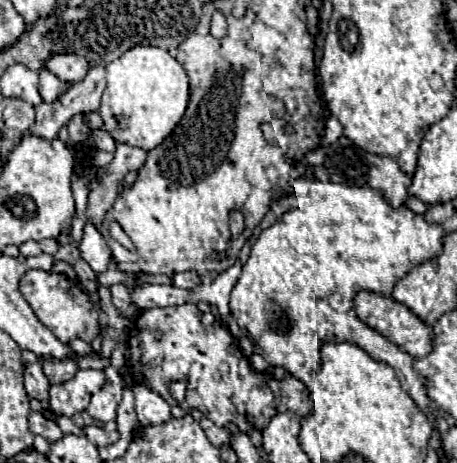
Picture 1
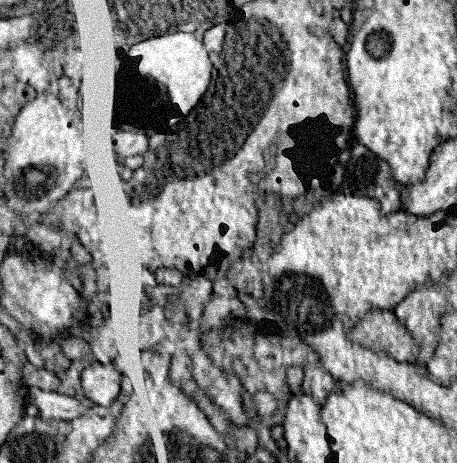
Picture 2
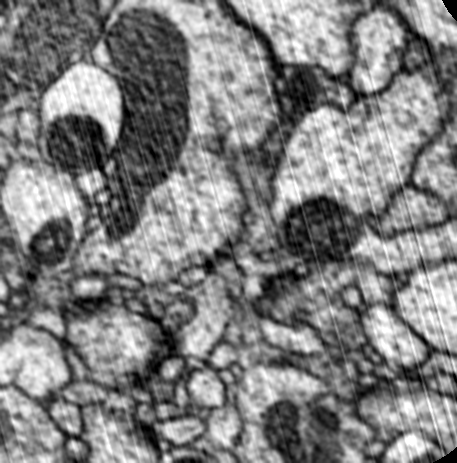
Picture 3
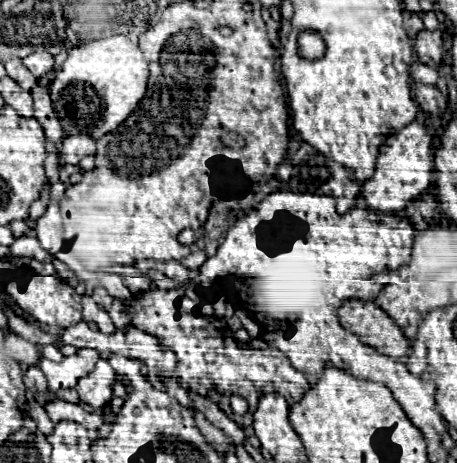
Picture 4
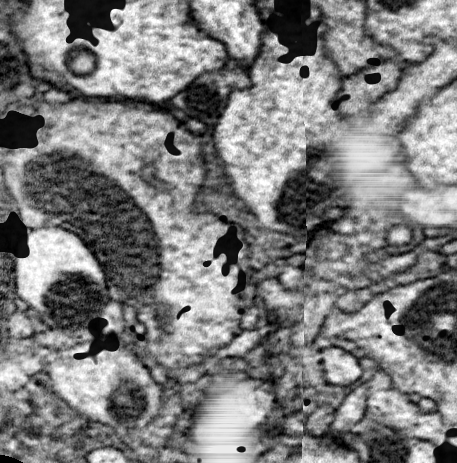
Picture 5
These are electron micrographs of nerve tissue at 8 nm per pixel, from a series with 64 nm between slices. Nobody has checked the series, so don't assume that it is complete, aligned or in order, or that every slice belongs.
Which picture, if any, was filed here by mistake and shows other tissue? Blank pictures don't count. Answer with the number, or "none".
none

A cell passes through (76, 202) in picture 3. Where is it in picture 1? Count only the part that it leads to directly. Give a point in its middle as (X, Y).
(34, 204)

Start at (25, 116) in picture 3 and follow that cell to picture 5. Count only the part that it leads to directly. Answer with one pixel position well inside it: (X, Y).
(20, 326)

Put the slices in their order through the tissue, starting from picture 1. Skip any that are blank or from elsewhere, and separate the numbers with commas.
1, 4, 5, 2, 3

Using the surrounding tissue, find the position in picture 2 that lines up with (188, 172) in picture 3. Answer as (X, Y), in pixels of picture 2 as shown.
(219, 185)

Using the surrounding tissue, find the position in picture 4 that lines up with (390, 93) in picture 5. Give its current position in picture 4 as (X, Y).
(372, 353)

